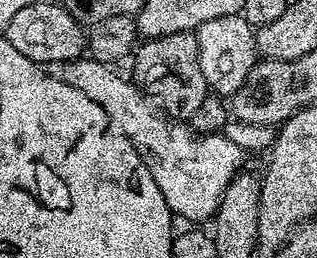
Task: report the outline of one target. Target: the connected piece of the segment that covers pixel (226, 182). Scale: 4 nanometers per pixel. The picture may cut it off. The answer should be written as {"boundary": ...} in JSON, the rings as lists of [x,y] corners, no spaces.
{"boundary":[[[81,58],[54,63],[48,70],[58,80],[88,94],[92,102],[106,111],[110,123],[129,138],[148,170],[152,170],[152,178],[156,178],[156,186],[160,186],[160,194],[164,194],[175,217],[209,221],[218,211],[220,198],[243,167],[244,152],[225,134],[199,135],[189,123],[167,116],[133,79],[125,80],[116,68]]]}

